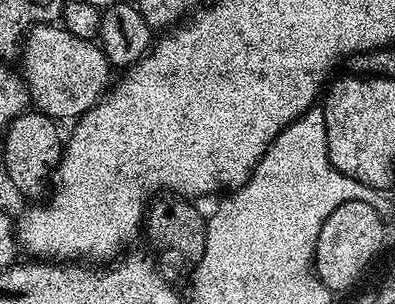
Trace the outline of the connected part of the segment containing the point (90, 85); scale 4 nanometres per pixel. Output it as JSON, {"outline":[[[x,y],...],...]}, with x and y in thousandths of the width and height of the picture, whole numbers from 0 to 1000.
{"outline":[[[154,76],[91,79],[66,109],[63,135],[51,161],[56,230],[51,250],[76,309],[76,339],[94,365],[132,385],[139,401],[185,401],[208,382],[233,349],[268,313],[281,273],[284,214],[278,197],[258,174],[256,155],[241,135],[192,125]]]}

